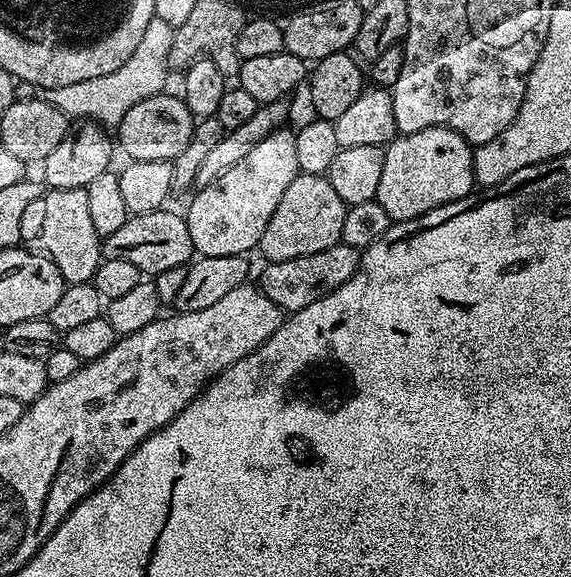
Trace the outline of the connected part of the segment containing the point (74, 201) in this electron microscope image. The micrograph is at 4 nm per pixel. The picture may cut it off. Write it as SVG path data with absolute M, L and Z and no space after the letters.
M47 189L40 199L37 210L38 230L25 231L25 249L47 254L56 264L56 268L60 268L60 276L68 284L91 281L103 257L102 239L98 237L96 228L92 225L92 215L88 212L86 189Z

